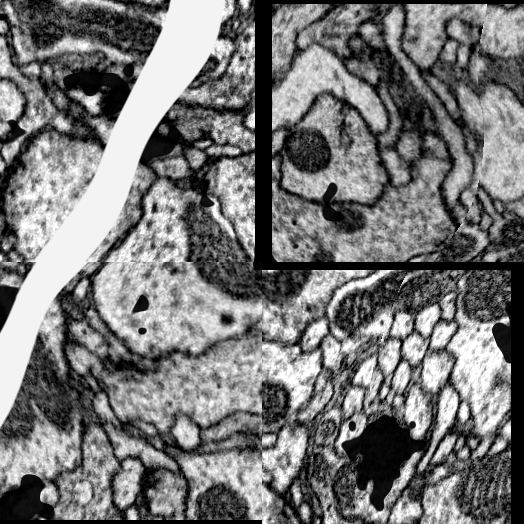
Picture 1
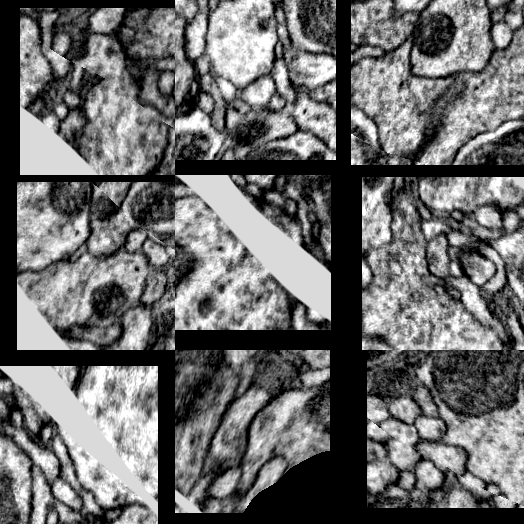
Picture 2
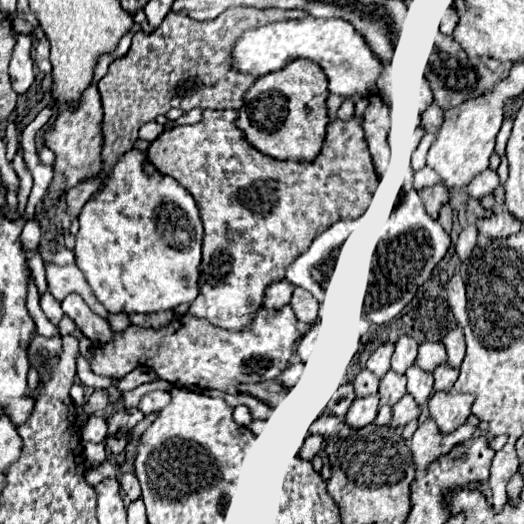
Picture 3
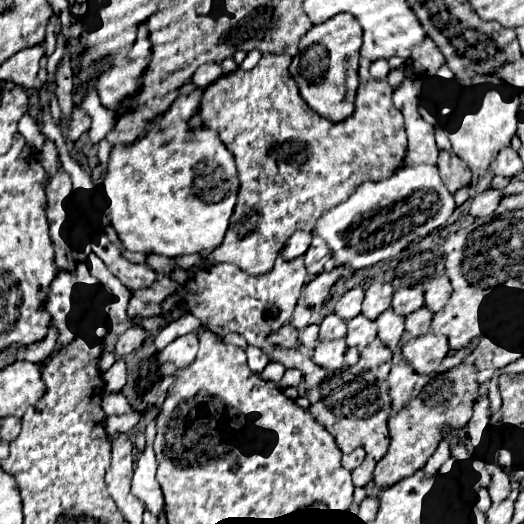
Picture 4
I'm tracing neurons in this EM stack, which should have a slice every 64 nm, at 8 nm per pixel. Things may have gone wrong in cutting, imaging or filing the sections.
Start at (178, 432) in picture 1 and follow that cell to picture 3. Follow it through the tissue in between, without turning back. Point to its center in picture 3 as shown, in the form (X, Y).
(156, 401)

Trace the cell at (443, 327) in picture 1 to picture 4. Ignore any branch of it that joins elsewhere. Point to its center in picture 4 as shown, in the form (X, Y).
(419, 321)

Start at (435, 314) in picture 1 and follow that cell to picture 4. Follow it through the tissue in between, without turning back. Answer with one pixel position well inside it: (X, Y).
(407, 300)

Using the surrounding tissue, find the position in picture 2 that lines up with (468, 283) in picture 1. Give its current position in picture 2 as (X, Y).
(433, 376)

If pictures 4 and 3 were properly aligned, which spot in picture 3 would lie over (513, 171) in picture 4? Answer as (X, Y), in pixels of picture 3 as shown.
(492, 191)

